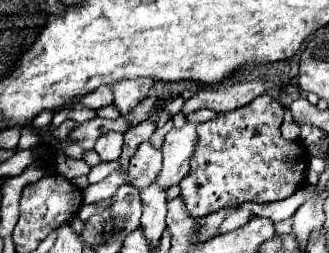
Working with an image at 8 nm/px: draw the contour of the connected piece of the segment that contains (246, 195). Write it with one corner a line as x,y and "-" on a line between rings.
260,95
250,105
220,113
216,119
196,127
196,157
192,157
190,175
180,183
184,203
192,217
202,217
202,213
224,207
238,207
246,201
268,203
286,199
306,185
308,147
300,139
286,141
280,135
282,115
284,109
276,99

